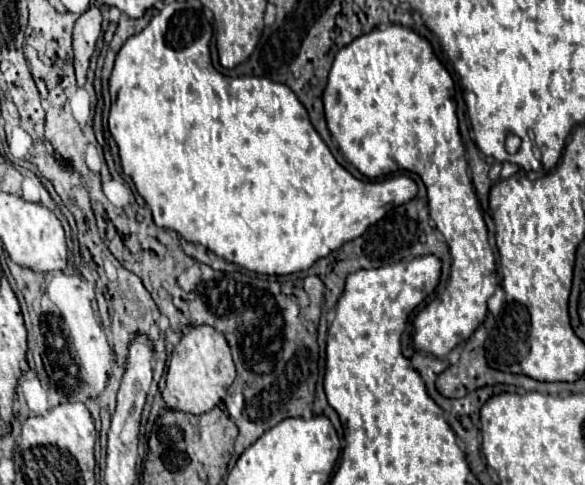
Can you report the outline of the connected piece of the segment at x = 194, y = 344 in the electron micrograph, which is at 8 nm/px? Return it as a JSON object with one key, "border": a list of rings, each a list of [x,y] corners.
{"border":[[[206,324],[194,326],[186,336],[182,336],[182,340],[176,344],[172,352],[162,398],[172,410],[182,410],[188,414],[204,414],[222,402],[234,378],[236,370],[226,338],[212,326]]]}

